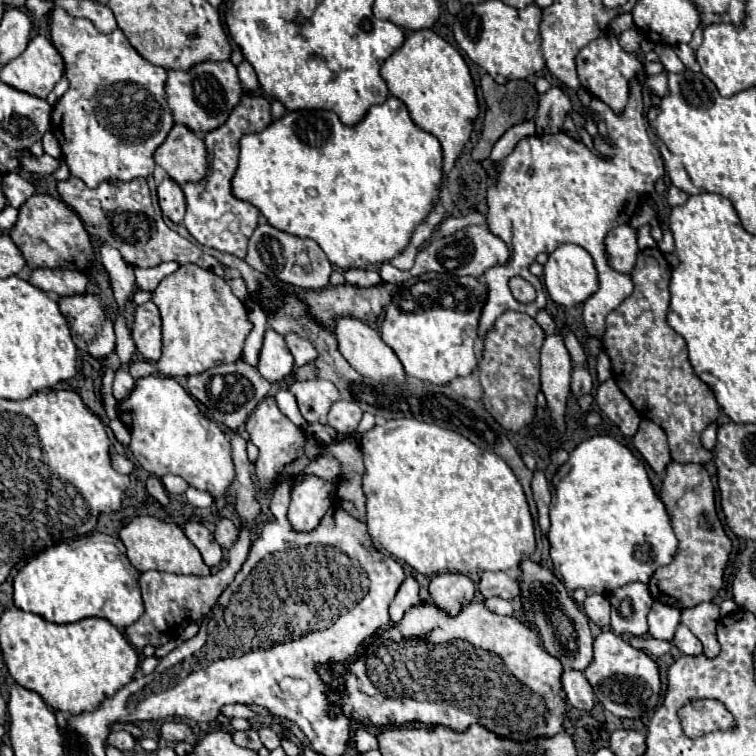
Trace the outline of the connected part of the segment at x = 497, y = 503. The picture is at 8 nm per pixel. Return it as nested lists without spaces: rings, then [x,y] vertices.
[[[393,418],[389,422],[385,422],[383,426],[373,426],[369,432],[363,434],[361,440],[361,452],[363,452],[363,464],[365,464],[365,474],[363,474],[363,492],[367,498],[367,528],[369,534],[373,538],[375,544],[379,544],[381,548],[385,548],[389,554],[393,554],[397,560],[407,562],[411,568],[415,568],[421,574],[437,574],[437,572],[473,572],[473,570],[511,570],[517,568],[523,554],[531,556],[535,552],[535,534],[533,534],[533,518],[523,494],[521,484],[517,482],[515,474],[511,472],[511,468],[493,452],[477,448],[471,440],[467,440],[465,436],[453,432],[453,430],[445,430],[439,428],[435,424],[427,424],[415,418]]]

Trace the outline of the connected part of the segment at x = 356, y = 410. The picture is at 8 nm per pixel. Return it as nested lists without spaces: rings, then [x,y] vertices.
[[[339,400],[331,406],[329,416],[327,416],[327,424],[341,434],[351,434],[357,430],[361,416],[363,416],[363,410],[355,402]]]

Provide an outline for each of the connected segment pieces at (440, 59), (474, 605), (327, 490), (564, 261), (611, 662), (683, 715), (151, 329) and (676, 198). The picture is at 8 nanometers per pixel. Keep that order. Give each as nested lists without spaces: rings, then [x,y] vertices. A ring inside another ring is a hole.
[[[419,30],[407,36],[405,44],[385,60],[381,66],[381,78],[385,80],[389,92],[405,102],[413,122],[441,142],[445,176],[439,190],[445,190],[447,174],[469,140],[473,120],[479,114],[475,86],[463,56],[433,30]]]
[[[421,600],[419,604],[415,604],[413,608],[409,608],[403,616],[401,622],[397,624],[391,624],[387,630],[383,630],[367,648],[365,652],[349,664],[349,674],[345,676],[345,688],[341,686],[341,690],[335,688],[335,676],[333,672],[329,670],[327,664],[317,664],[317,674],[321,676],[321,680],[329,686],[329,694],[327,694],[327,700],[331,706],[339,706],[341,708],[341,714],[345,714],[349,720],[357,722],[357,724],[363,724],[363,726],[403,726],[403,724],[409,724],[409,722],[421,722],[421,724],[429,724],[429,726],[449,726],[453,730],[467,730],[469,724],[483,724],[485,728],[501,734],[501,736],[513,736],[513,738],[537,738],[541,734],[557,734],[563,730],[563,714],[565,714],[565,708],[563,708],[563,698],[561,698],[561,672],[563,672],[563,666],[561,662],[557,662],[557,658],[553,658],[551,654],[547,654],[543,650],[543,646],[539,644],[539,638],[537,634],[527,628],[523,622],[511,618],[511,616],[499,616],[499,614],[489,614],[489,610],[485,610],[485,606],[481,606],[481,602],[469,602],[467,606],[463,606],[463,610],[455,616],[447,614],[443,608],[435,606],[431,600]]]
[[[305,474],[293,488],[289,520],[295,530],[313,530],[335,500],[335,484],[315,474]]]
[[[561,244],[553,254],[549,254],[549,260],[545,264],[543,282],[545,282],[545,288],[551,300],[561,306],[577,306],[585,302],[591,294],[597,292],[597,286],[599,286],[593,258],[589,256],[587,250],[583,250],[577,244]]]
[[[603,630],[593,644],[595,656],[593,662],[583,670],[587,676],[595,698],[619,718],[639,718],[645,712],[653,712],[659,706],[659,668],[657,664],[641,650],[633,648],[621,636],[615,636],[611,630]]]
[[[705,698],[685,704],[679,710],[679,720],[685,736],[689,738],[735,728],[733,714],[727,710],[727,706],[721,700],[715,698]]]
[[[151,300],[137,306],[135,320],[131,324],[131,336],[145,360],[155,362],[161,358],[161,318]]]
[[[669,186],[669,190],[667,190],[667,202],[669,202],[671,206],[685,204],[687,198],[689,198],[689,194],[685,194],[683,190],[679,190],[677,186]]]

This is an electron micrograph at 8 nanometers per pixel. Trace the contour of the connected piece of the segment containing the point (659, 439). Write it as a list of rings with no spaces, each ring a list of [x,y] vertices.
[[[643,420],[639,424],[639,432],[633,436],[633,446],[641,452],[645,462],[657,476],[663,476],[667,464],[671,462],[667,436],[665,432],[651,420]]]

